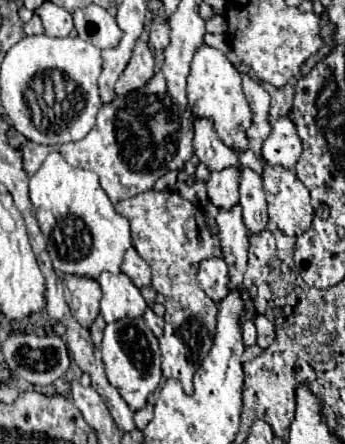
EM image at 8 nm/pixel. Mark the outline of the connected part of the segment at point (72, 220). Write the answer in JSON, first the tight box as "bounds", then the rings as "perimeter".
{"bounds":[29,152,131,280],"perimeter":[[[51,152],[45,158],[43,166],[29,178],[29,192],[31,192],[31,204],[37,212],[37,222],[47,240],[47,252],[53,260],[55,270],[61,270],[63,274],[89,276],[93,280],[97,280],[103,270],[111,274],[121,272],[123,254],[127,248],[131,248],[129,220],[115,212],[105,190],[99,186],[99,176],[95,176],[95,172],[75,168],[67,164],[59,152]]]}

